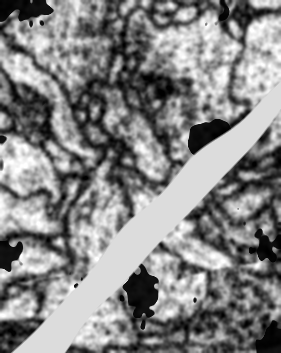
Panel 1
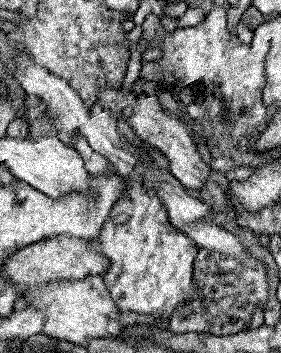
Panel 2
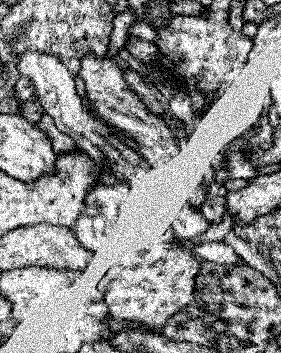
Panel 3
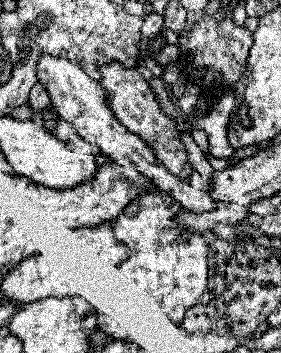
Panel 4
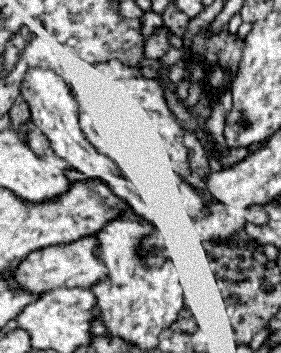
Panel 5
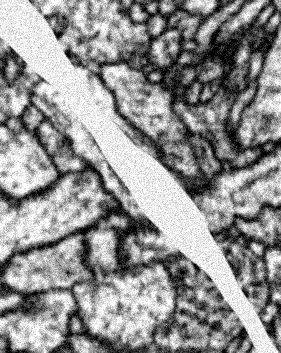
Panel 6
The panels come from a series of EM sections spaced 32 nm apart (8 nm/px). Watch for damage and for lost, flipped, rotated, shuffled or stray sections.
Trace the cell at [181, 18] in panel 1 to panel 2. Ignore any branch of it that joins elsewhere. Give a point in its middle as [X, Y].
[193, 17]

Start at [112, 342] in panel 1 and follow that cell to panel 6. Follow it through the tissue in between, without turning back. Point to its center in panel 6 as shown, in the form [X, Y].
[41, 327]

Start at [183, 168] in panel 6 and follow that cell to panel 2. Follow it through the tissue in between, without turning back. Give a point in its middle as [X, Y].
[150, 122]

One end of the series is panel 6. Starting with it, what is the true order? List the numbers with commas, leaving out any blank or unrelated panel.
6, 5, 4, 3, 2, 1

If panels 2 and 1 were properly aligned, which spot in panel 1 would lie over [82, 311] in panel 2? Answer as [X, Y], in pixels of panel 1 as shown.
[96, 319]

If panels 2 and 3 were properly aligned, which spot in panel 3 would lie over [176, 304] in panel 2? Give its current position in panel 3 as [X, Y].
[171, 311]

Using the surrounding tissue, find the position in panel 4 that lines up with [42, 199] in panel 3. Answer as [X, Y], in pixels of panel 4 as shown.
[80, 207]

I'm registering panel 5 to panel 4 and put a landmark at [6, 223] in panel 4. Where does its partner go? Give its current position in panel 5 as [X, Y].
[7, 220]

